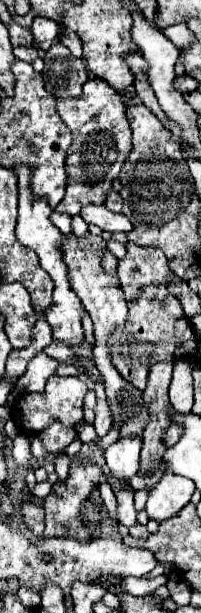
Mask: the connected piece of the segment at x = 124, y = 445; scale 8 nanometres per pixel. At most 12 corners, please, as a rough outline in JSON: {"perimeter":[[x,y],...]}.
{"perimeter":[[139,437],[105,451],[107,467],[125,485],[139,469]]}

